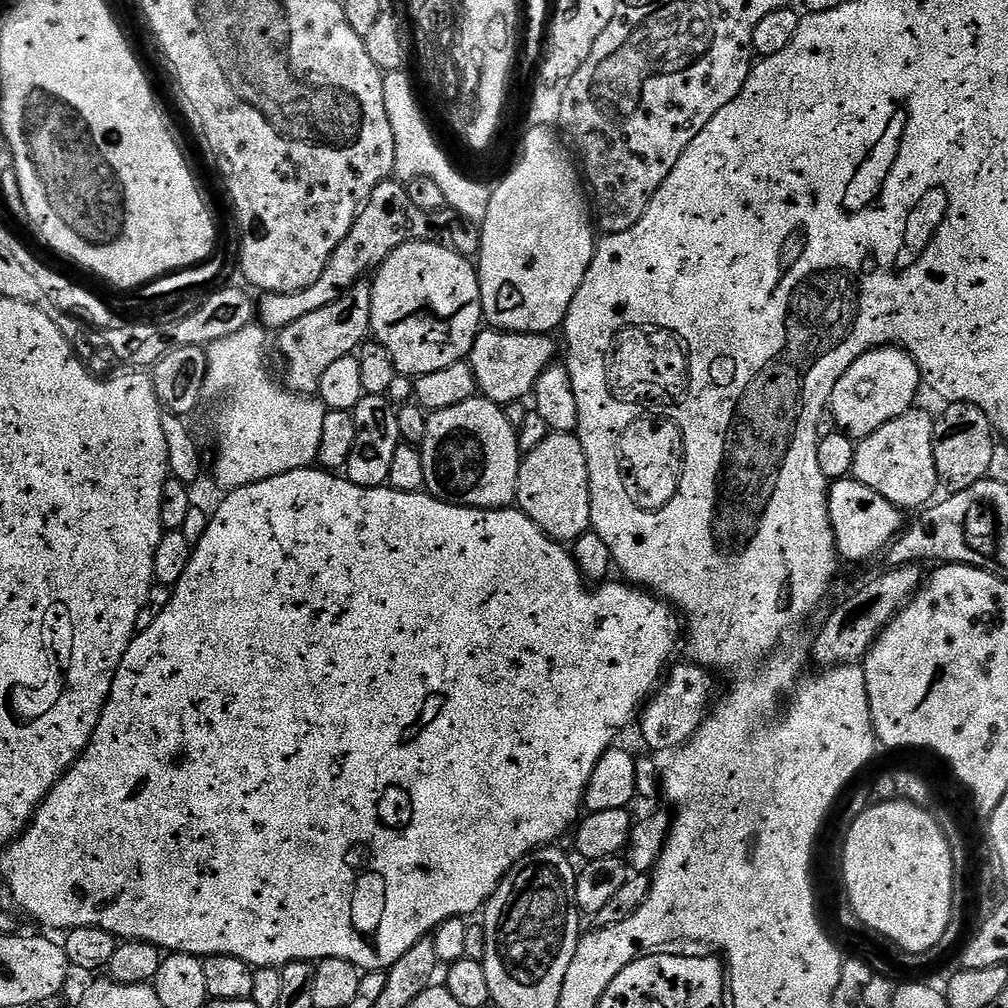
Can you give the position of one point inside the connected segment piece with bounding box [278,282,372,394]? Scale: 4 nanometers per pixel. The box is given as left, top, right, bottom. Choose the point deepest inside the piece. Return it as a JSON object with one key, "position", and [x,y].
{"position":[311,345]}

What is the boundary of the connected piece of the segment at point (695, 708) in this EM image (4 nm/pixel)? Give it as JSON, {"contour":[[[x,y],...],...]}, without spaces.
{"contour":[[[691,662],[675,664],[671,665],[670,675],[652,693],[638,716],[640,736],[644,739],[645,746],[665,754],[683,748],[691,736],[700,729],[700,723],[710,712],[708,695],[712,692],[712,680],[708,676],[711,675],[698,664]]]}

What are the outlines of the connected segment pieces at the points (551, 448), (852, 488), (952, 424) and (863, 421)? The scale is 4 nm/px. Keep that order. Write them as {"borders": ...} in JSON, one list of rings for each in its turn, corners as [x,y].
{"borders":[[[[552,432],[546,438],[546,442],[534,446],[534,450],[530,450],[521,459],[516,487],[516,504],[520,511],[525,512],[551,540],[575,542],[580,535],[591,529],[588,463],[579,435],[570,432]]],[[[851,478],[835,481],[829,487],[828,513],[834,530],[837,557],[841,561],[849,560],[852,564],[872,560],[880,551],[881,555],[906,524],[906,516],[901,509],[886,502],[882,494],[874,494],[870,486],[862,486],[862,482]]],[[[949,403],[941,416],[934,420],[934,466],[938,470],[938,482],[945,493],[951,494],[967,490],[974,482],[985,479],[992,468],[996,456],[997,437],[992,423],[982,410],[973,404]]],[[[899,346],[872,348],[838,378],[830,401],[837,429],[853,441],[864,440],[874,430],[886,426],[894,418],[906,414],[917,403],[916,391],[921,391],[920,371],[914,358]]]]}

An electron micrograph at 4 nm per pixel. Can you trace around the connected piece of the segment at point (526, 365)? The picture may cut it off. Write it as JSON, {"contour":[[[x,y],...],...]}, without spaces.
{"contour":[[[481,330],[476,336],[472,353],[468,355],[468,363],[474,370],[474,378],[479,395],[485,400],[492,400],[498,405],[505,405],[515,400],[524,400],[533,395],[540,375],[548,369],[549,364],[557,359],[556,344],[551,335],[538,333],[518,333],[497,330]]]}

